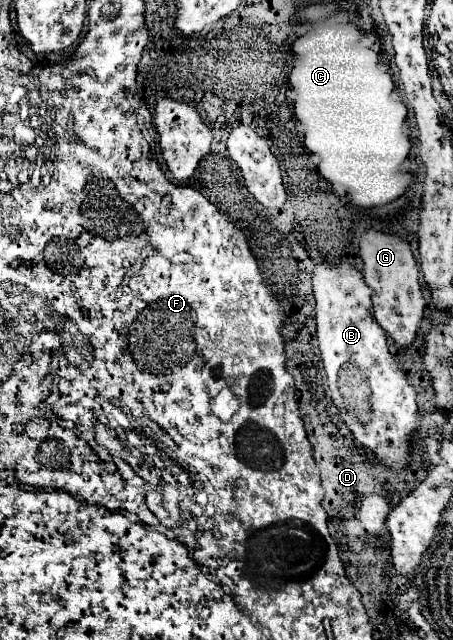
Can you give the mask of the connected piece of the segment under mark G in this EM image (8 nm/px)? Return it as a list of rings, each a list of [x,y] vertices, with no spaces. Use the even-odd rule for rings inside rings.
[[[367,229],[359,241],[359,255],[363,259],[363,275],[365,283],[373,291],[373,315],[377,323],[393,337],[393,341],[401,347],[407,347],[415,341],[419,323],[423,319],[425,299],[419,287],[419,269],[417,261],[411,253],[411,245],[407,239],[381,233],[375,229]]]

